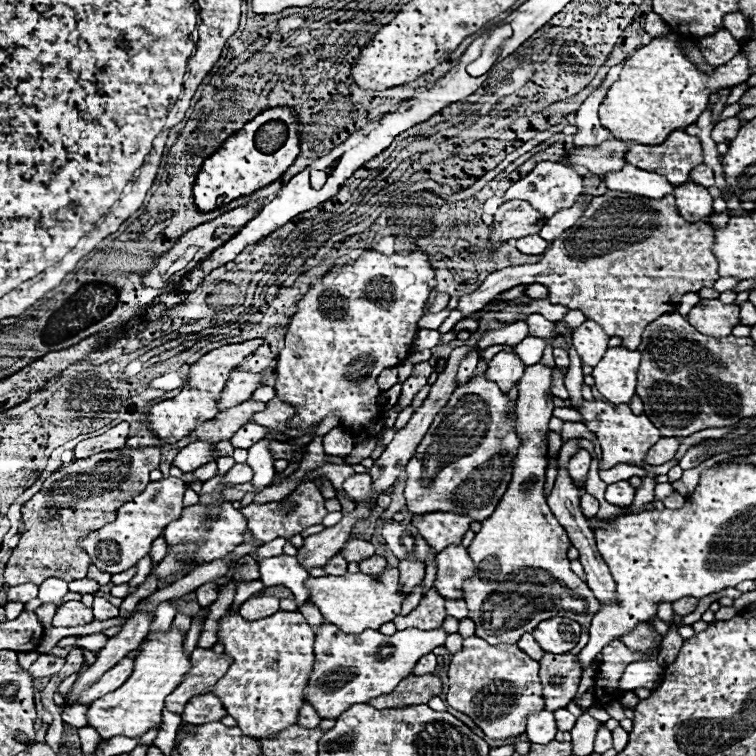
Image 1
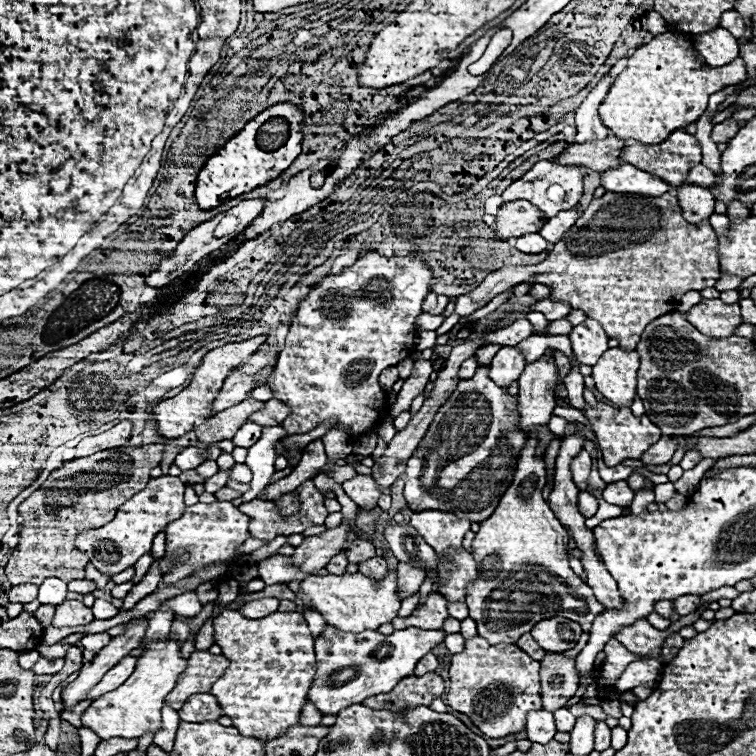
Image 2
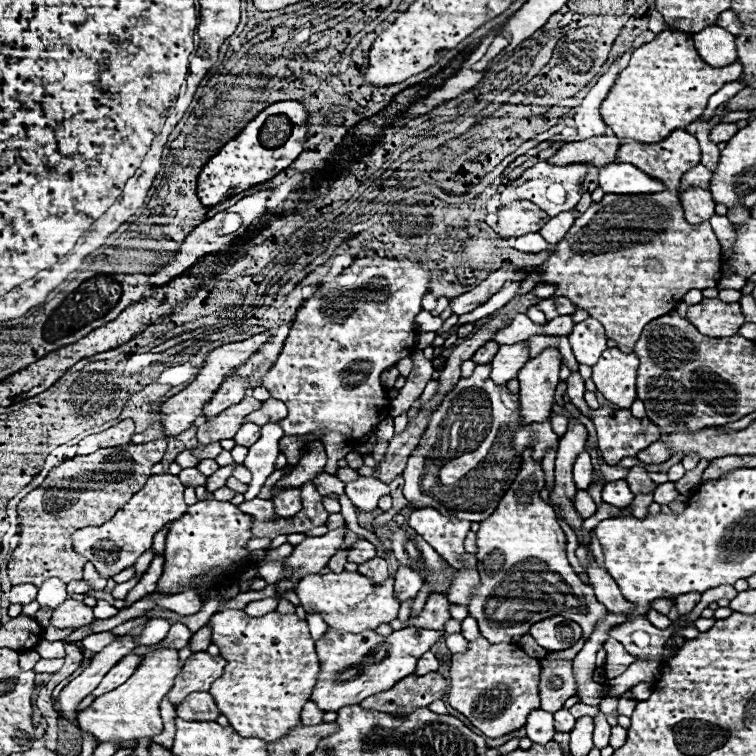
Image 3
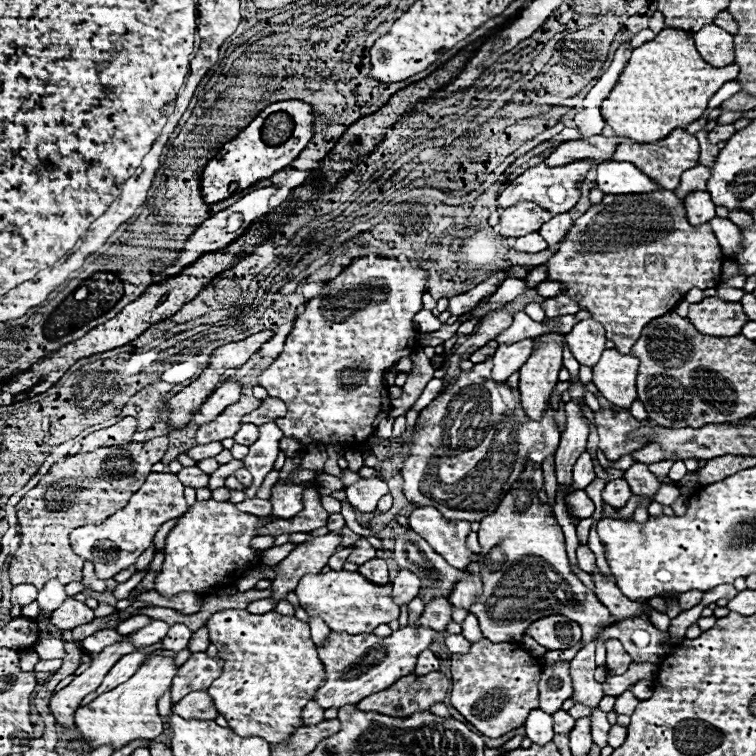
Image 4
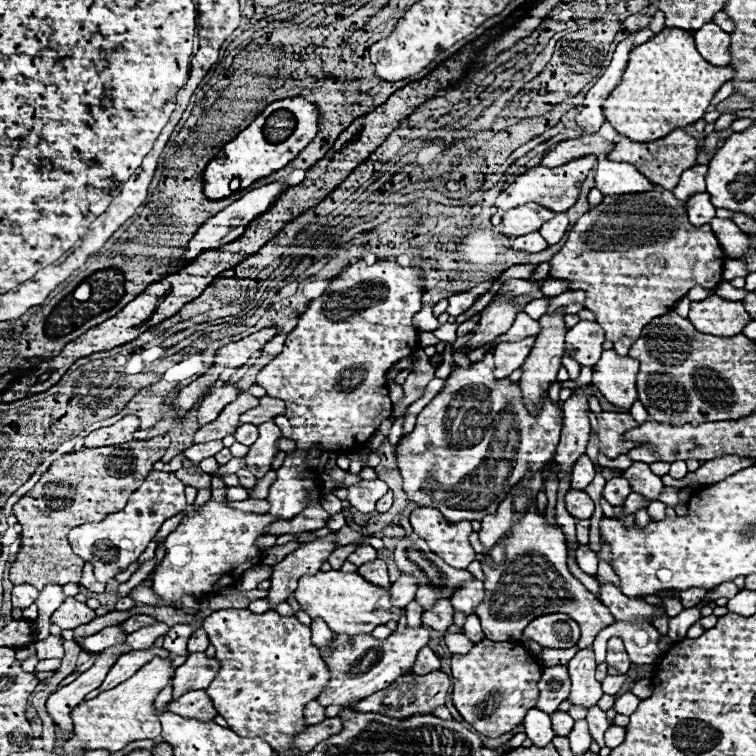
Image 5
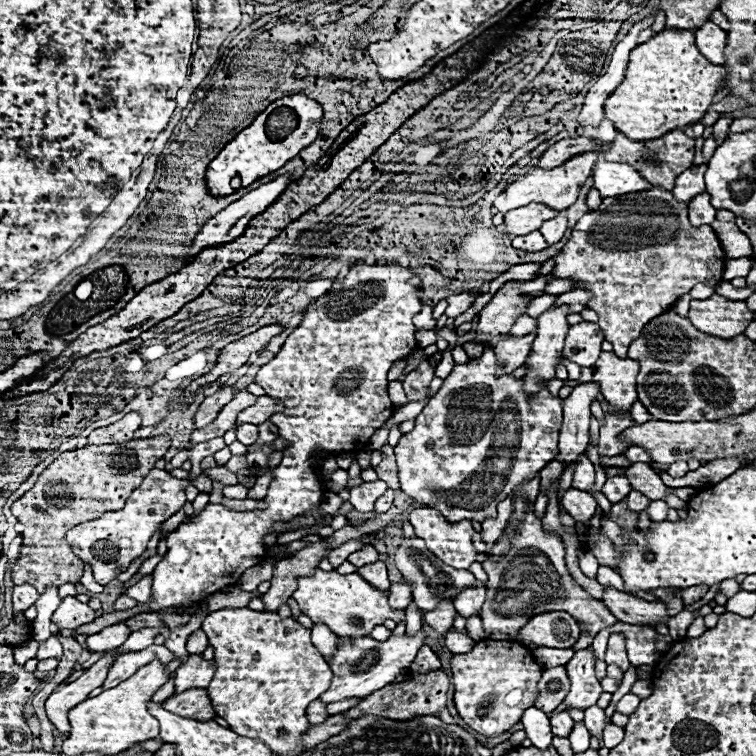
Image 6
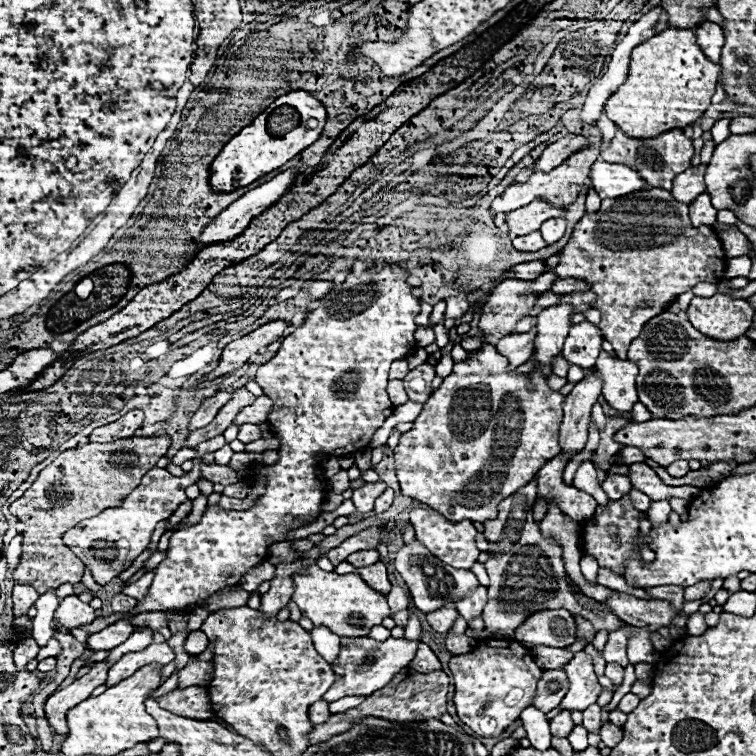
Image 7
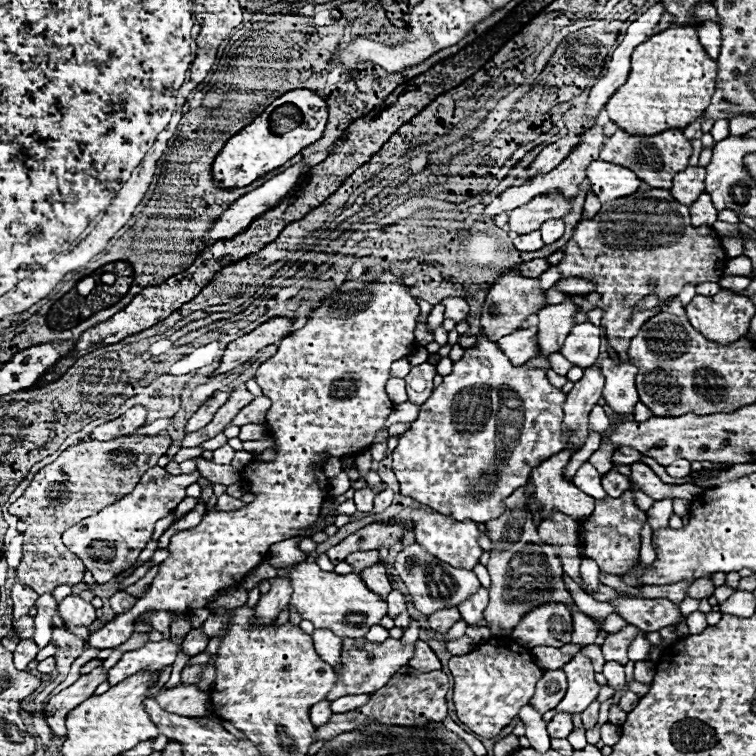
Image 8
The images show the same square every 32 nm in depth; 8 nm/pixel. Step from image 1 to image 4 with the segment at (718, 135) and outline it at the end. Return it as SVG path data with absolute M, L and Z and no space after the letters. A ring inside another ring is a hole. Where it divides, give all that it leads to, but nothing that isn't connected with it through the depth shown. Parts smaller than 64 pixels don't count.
M722 126L722 128L714 128L710 134L708 134L708 142L710 144L718 144L718 142L724 142L728 140L732 134L734 134L734 126Z

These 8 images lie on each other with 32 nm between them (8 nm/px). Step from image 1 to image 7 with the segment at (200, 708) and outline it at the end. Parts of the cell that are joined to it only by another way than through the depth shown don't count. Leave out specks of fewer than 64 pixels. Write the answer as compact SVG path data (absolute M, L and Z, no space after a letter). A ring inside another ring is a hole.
M198 686L188 688L174 688L172 692L158 698L158 704L164 710L170 710L174 714L182 714L186 718L198 718L208 720L214 716L212 702L208 698L208 692Z

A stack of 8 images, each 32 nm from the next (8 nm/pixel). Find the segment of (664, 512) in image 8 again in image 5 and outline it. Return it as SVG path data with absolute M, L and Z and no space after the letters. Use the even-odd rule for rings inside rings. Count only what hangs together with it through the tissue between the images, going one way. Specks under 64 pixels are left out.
M652 500L650 504L648 504L648 514L650 514L650 518L652 520L658 520L658 518L666 518L666 504L664 502L660 502L660 500Z

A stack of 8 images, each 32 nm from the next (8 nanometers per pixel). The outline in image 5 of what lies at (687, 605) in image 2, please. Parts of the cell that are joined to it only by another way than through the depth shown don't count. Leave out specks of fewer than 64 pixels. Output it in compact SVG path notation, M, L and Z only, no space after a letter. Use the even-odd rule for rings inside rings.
M684 590L680 592L680 600L684 608L692 608L698 604L698 600L702 600L706 596L706 590Z

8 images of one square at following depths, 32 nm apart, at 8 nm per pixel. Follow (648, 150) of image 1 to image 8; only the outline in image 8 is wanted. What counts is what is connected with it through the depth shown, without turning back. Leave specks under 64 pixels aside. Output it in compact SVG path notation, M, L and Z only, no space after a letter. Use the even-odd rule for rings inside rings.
M616 130L614 136L610 136L600 148L600 158L604 162L634 170L634 174L638 174L638 178L650 184L652 188L670 188L674 174L688 166L690 154L692 154L692 146L690 140L684 138L682 130L666 130L654 136L632 136L624 130Z

